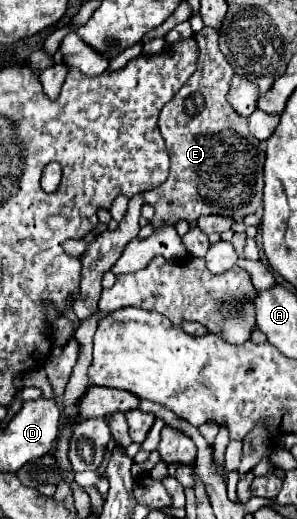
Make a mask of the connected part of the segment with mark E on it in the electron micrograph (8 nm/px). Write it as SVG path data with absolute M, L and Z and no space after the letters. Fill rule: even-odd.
M204 27L202 33L194 35L200 57L198 57L198 69L196 73L184 83L184 87L168 101L158 119L158 129L166 141L168 153L170 153L170 175L164 181L164 185L156 187L154 191L142 193L146 203L150 203L156 213L152 217L154 229L162 225L176 225L178 221L196 221L202 215L222 215L230 217L234 221L242 221L246 215L258 213L262 207L262 187L264 187L264 159L266 153L260 149L260 141L248 131L248 119L240 117L232 105L228 105L226 93L230 89L230 81L234 75L234 69L224 59L220 47L218 47L218 33L214 29Z

